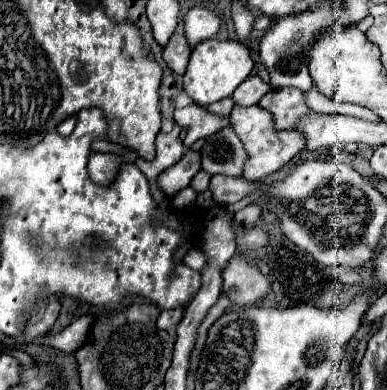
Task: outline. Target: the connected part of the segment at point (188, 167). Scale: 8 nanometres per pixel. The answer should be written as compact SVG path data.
M189 150L187 154L183 154L183 158L175 166L163 170L159 174L157 182L159 182L159 186L161 186L161 190L163 190L165 196L173 196L181 188L189 186L191 178L199 170L201 170L201 154L197 150Z

